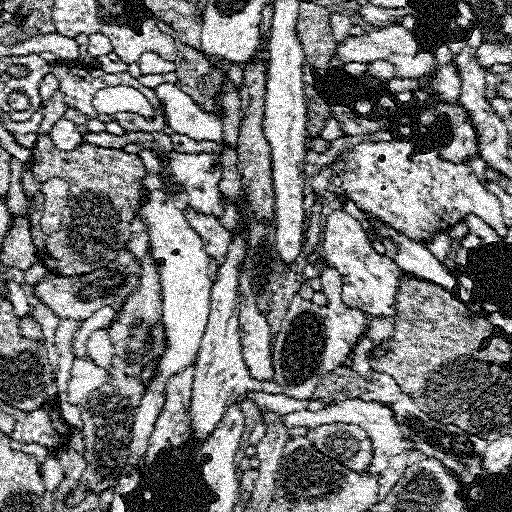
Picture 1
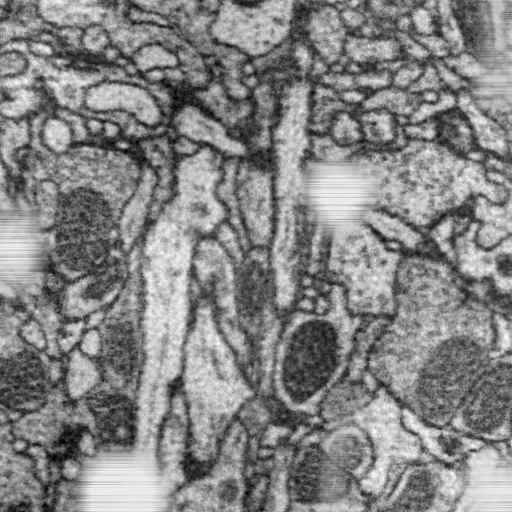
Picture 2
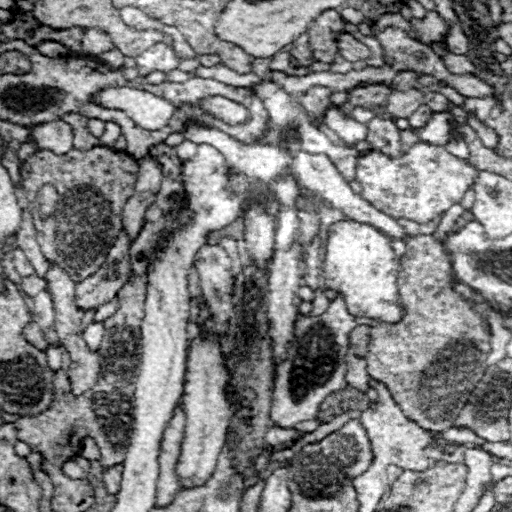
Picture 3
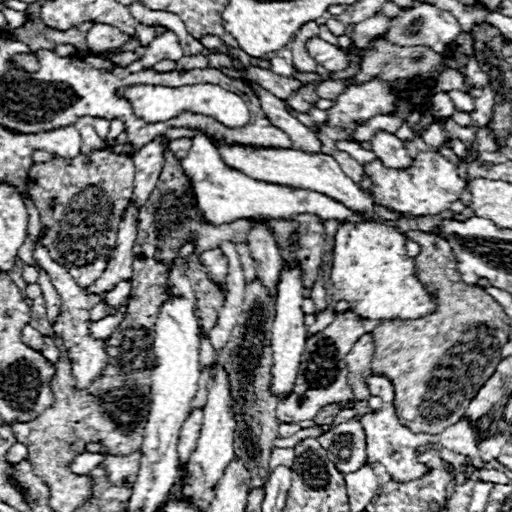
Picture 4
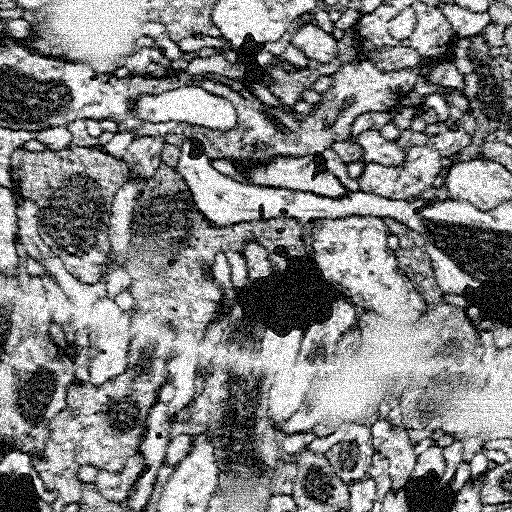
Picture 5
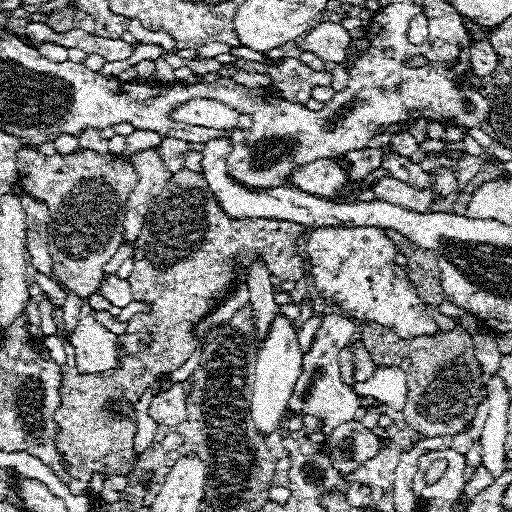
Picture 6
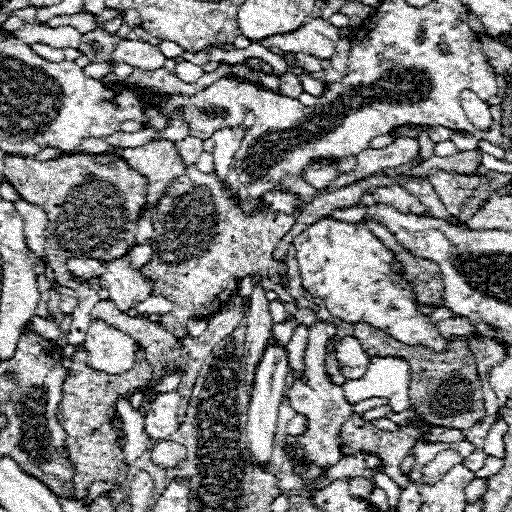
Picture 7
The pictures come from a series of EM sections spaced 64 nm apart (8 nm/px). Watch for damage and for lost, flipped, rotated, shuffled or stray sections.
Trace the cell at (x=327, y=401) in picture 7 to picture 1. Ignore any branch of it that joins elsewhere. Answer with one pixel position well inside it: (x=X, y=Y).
(x=310, y=340)

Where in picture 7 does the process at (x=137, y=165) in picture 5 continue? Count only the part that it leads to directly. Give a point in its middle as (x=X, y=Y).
(x=190, y=149)

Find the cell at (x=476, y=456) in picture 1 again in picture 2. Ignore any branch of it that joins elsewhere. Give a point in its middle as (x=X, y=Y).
(x=448, y=446)

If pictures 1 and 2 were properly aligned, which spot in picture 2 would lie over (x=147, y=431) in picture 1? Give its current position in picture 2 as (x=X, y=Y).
(x=152, y=431)

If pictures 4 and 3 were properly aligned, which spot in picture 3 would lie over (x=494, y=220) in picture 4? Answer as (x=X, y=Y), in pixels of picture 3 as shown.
(x=490, y=221)

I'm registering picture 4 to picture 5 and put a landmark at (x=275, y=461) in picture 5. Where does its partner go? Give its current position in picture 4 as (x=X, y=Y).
(x=275, y=441)

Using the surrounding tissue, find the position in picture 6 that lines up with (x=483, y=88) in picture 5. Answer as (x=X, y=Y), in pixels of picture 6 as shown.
(x=497, y=98)

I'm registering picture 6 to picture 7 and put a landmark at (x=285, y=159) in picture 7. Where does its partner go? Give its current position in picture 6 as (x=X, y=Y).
(x=287, y=163)

